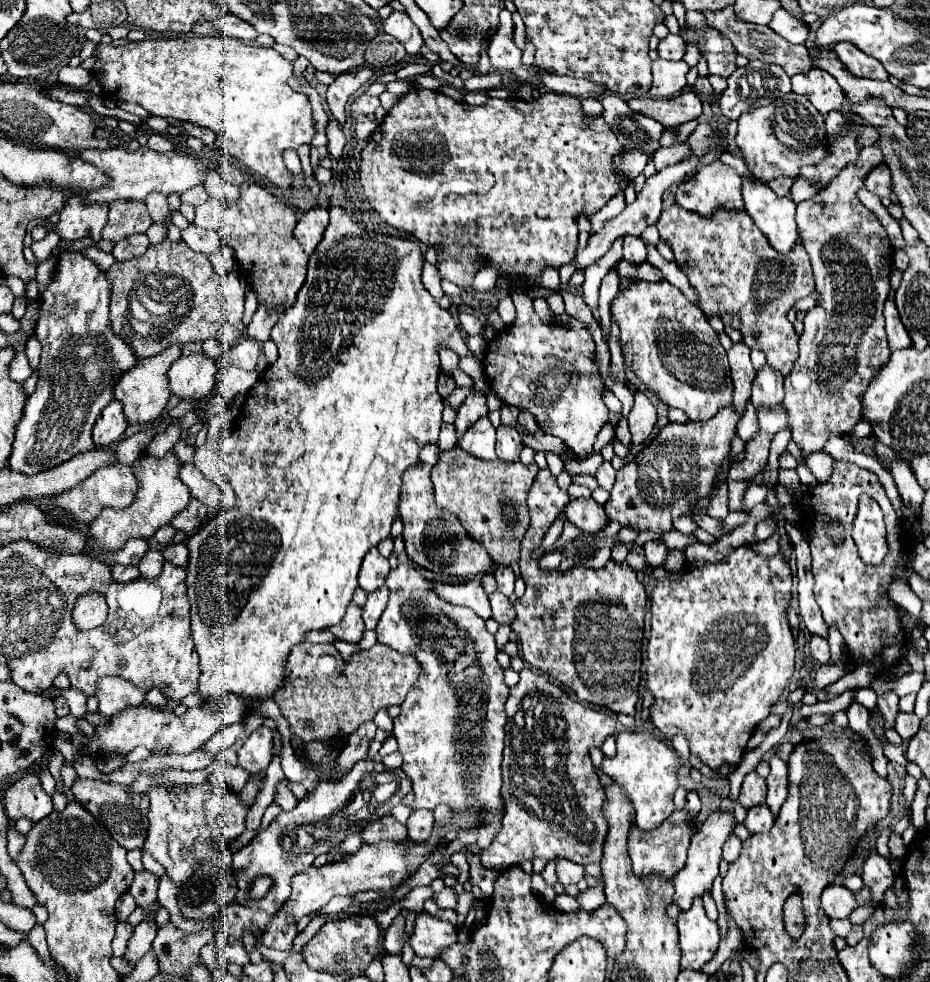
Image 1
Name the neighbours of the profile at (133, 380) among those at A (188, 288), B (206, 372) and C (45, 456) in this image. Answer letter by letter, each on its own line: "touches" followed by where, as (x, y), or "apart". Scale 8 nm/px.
A: touches (159, 352)
B: touches (167, 375)
C: touches (119, 377)

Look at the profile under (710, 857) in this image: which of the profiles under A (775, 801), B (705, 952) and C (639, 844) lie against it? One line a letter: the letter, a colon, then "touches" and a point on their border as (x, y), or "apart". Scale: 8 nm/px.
A: apart
B: touches (691, 904)
C: touches (686, 853)

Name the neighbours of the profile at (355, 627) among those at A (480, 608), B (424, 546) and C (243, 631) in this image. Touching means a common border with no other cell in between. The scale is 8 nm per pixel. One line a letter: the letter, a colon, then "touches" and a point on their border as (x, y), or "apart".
A: apart
B: apart
C: touches (342, 619)

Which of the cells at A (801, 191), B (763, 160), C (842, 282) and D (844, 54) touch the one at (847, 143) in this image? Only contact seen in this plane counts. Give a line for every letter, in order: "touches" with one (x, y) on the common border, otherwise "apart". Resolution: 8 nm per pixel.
A: touches (812, 181)
B: touches (828, 150)
C: touches (845, 166)
D: apart

